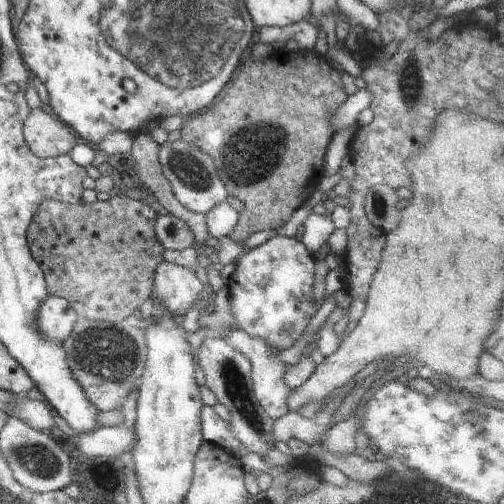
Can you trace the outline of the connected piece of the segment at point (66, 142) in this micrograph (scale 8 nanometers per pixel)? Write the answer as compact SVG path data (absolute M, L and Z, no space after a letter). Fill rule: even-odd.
M32 108L23 127L23 140L40 159L70 155L76 138L49 109Z

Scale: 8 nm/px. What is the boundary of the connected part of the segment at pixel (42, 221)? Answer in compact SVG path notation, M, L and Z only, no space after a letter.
M125 195L112 196L106 202L88 204L82 201L74 205L44 200L27 230L28 249L45 276L50 295L68 300L77 317L122 323L151 297L156 268L166 252L154 232L158 217L148 204Z

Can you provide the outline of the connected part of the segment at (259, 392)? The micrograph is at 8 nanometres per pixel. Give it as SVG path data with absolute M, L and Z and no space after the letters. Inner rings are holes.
M237 327L230 330L224 340L243 356L246 356L246 359L250 362L253 392L258 403L264 408L264 412L274 421L287 414L289 411L286 400L288 400L288 394L290 394L292 388L286 386L286 382L284 382L284 372L286 372L289 365L278 360L279 352L282 352L282 350L274 344L266 344L266 340L262 340L262 338L247 336L244 330Z

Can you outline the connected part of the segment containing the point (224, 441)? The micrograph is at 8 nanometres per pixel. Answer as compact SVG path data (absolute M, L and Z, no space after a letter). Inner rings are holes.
M204 404L200 414L200 427L204 441L220 446L226 450L235 448L242 454L249 452L247 446L234 438L229 428L228 421L224 421L220 416L216 415L212 406Z

